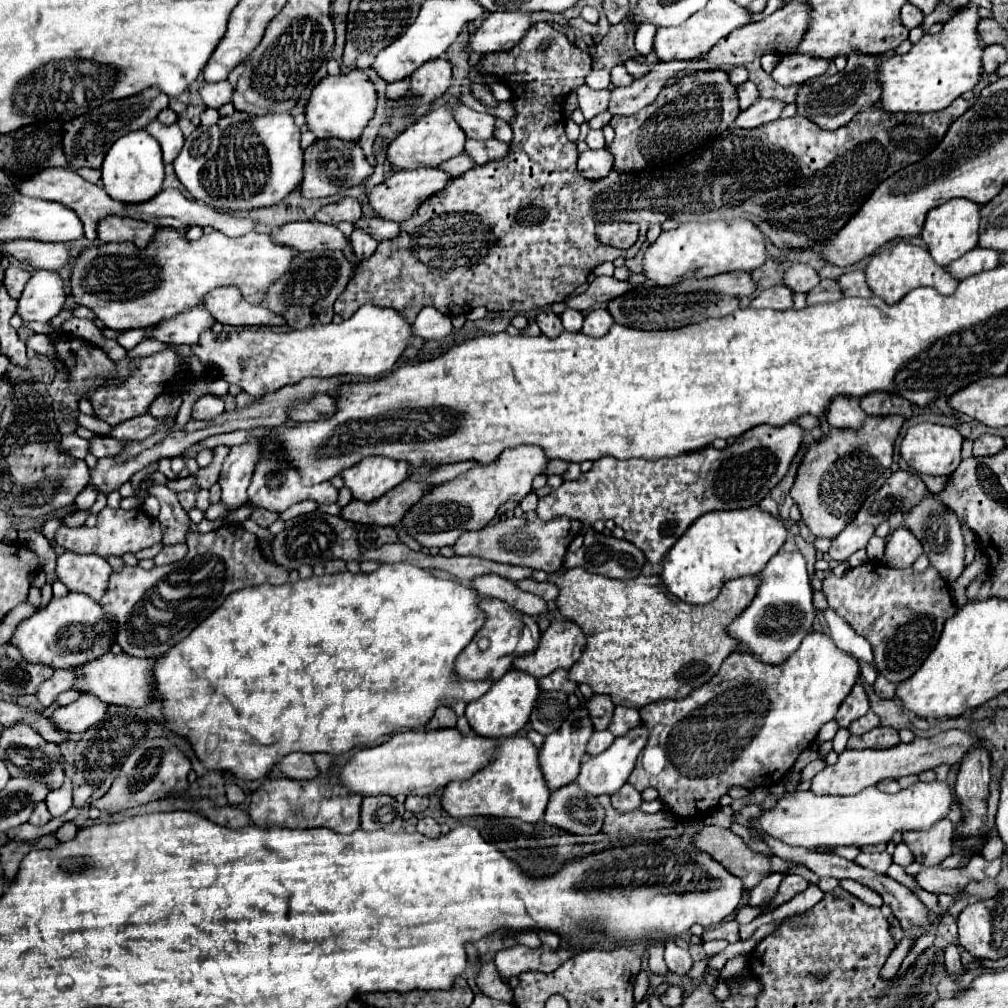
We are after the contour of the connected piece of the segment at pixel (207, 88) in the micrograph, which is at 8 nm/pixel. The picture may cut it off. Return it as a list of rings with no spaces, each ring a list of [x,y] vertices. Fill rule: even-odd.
[[[203,81],[199,87],[199,95],[205,101],[207,107],[219,109],[223,103],[231,101],[233,95],[233,87],[229,81],[217,81],[217,83],[207,83]]]

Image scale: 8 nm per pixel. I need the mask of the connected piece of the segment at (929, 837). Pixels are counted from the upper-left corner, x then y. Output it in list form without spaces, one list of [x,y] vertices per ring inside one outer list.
[[[941,819],[927,831],[905,831],[903,843],[911,849],[917,863],[925,867],[939,865],[953,851],[953,823]]]

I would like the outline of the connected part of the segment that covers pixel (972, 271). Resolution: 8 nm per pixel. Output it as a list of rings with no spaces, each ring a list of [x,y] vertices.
[[[975,247],[967,255],[963,255],[961,259],[957,259],[955,263],[951,263],[947,267],[947,271],[951,273],[951,277],[955,277],[957,281],[961,281],[961,279],[967,279],[971,275],[977,275],[981,271],[995,269],[997,265],[999,265],[999,253],[997,251]]]

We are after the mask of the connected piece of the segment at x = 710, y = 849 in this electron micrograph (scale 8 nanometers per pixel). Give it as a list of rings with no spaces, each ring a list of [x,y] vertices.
[[[715,825],[703,827],[699,835],[695,835],[693,843],[697,851],[705,851],[707,855],[723,863],[723,867],[727,867],[731,875],[739,877],[745,889],[753,889],[763,877],[769,875],[769,857],[753,853],[745,845],[745,841],[729,829]]]

